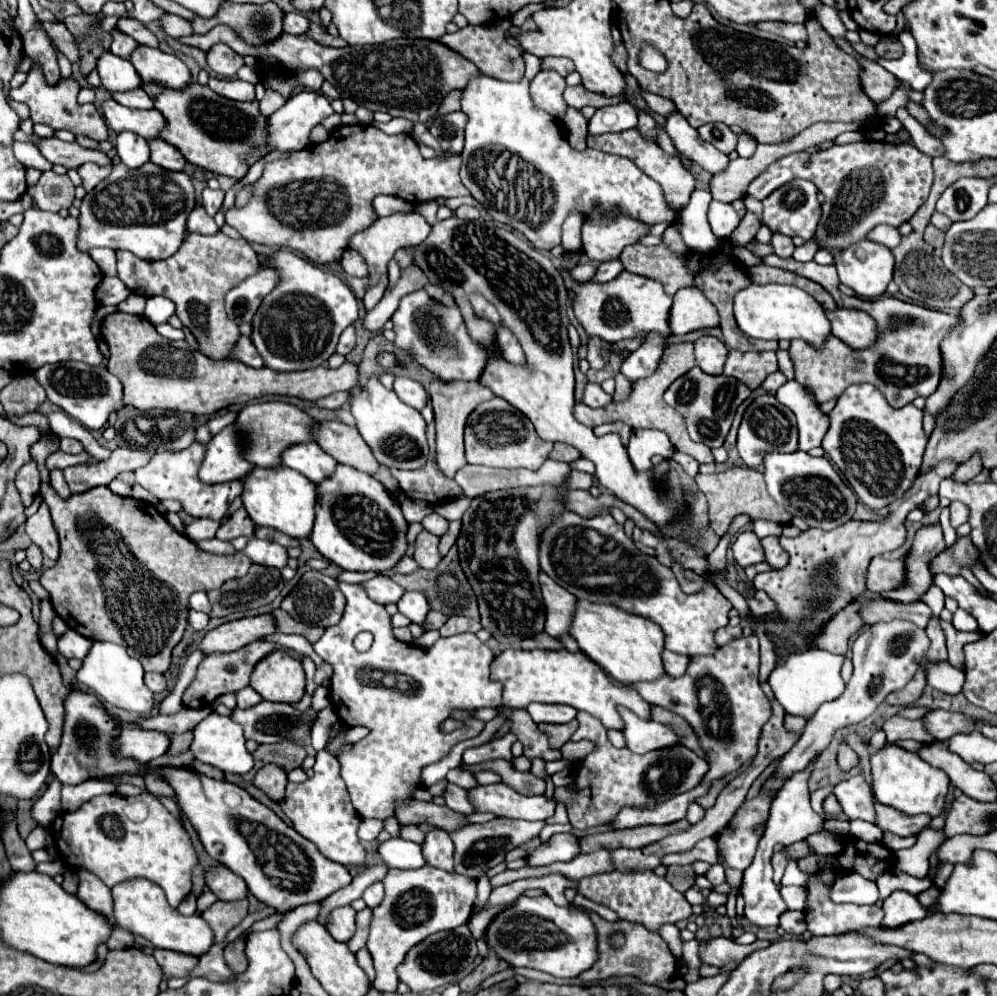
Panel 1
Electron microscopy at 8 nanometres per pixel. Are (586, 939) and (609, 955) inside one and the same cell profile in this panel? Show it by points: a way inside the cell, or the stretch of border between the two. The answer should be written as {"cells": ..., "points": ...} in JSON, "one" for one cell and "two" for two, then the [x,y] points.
{"cells":"two","points":[[578,980],[583,972],[588,972],[596,964],[596,961],[599,961],[597,929],[591,917],[588,917],[585,911]]}

